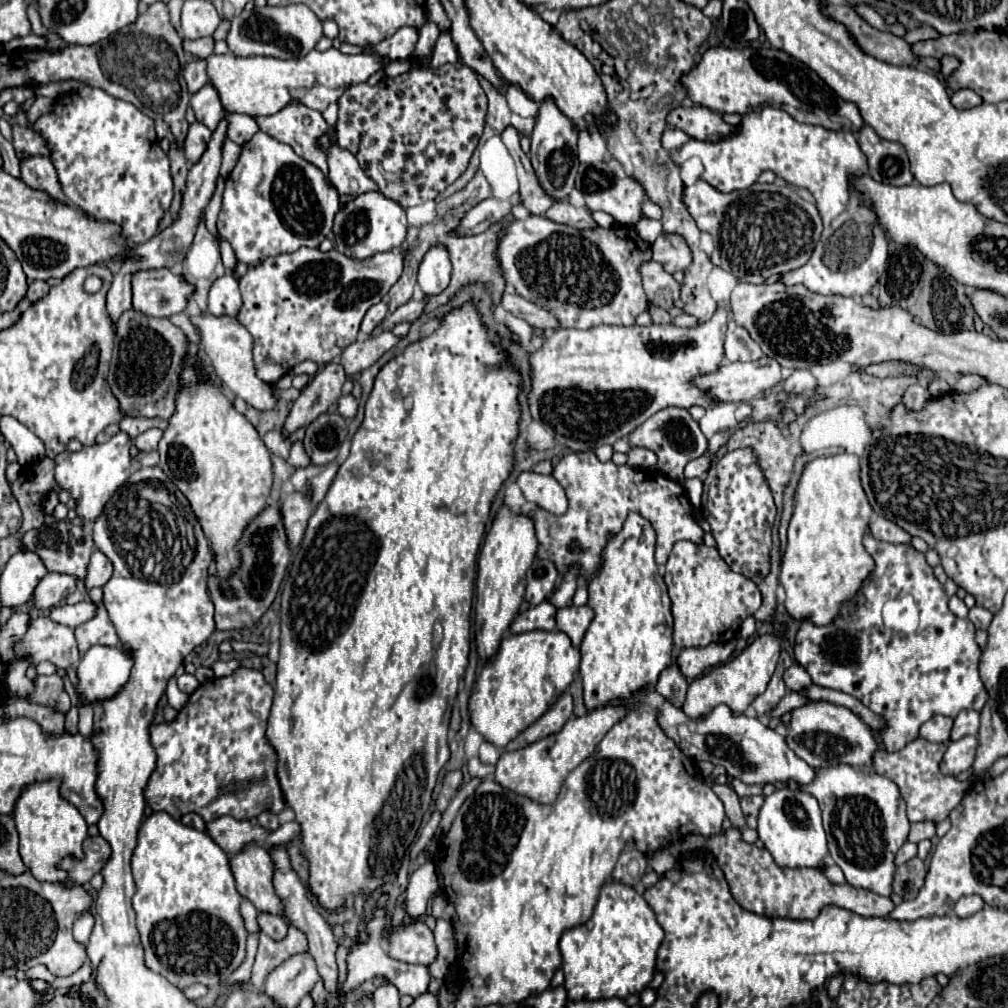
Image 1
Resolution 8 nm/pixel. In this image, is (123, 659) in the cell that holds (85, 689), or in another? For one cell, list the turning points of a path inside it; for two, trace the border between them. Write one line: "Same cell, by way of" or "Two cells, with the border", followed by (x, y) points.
Same cell, by way of (89, 691)

